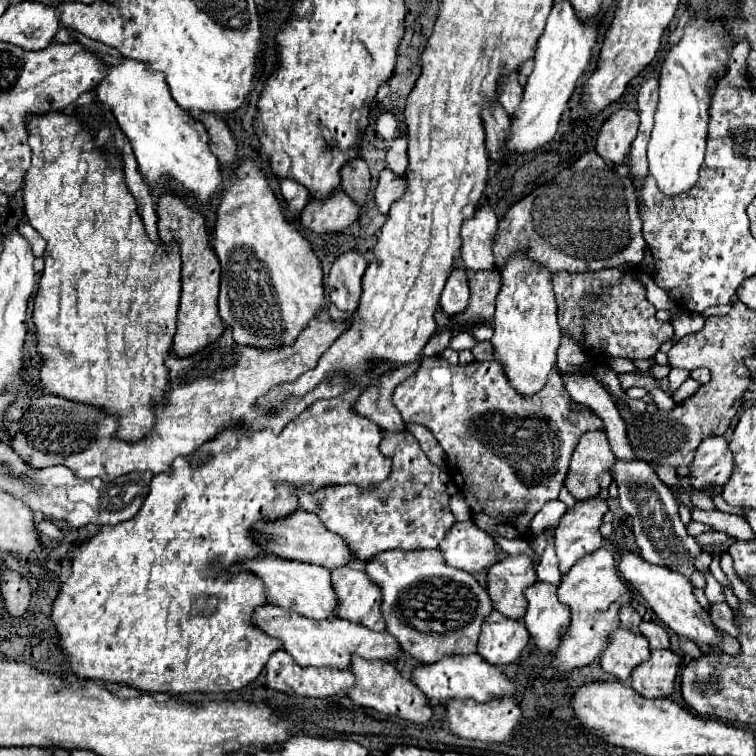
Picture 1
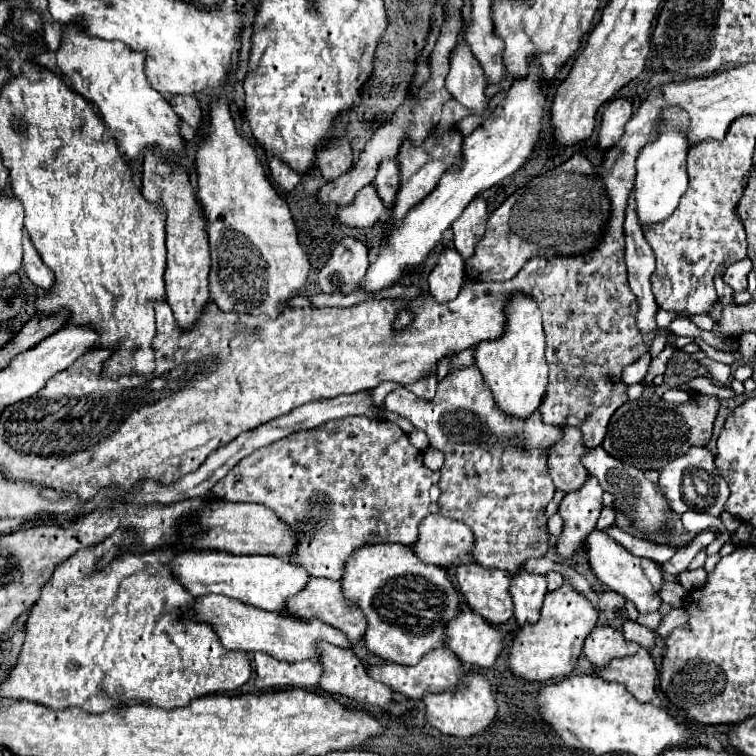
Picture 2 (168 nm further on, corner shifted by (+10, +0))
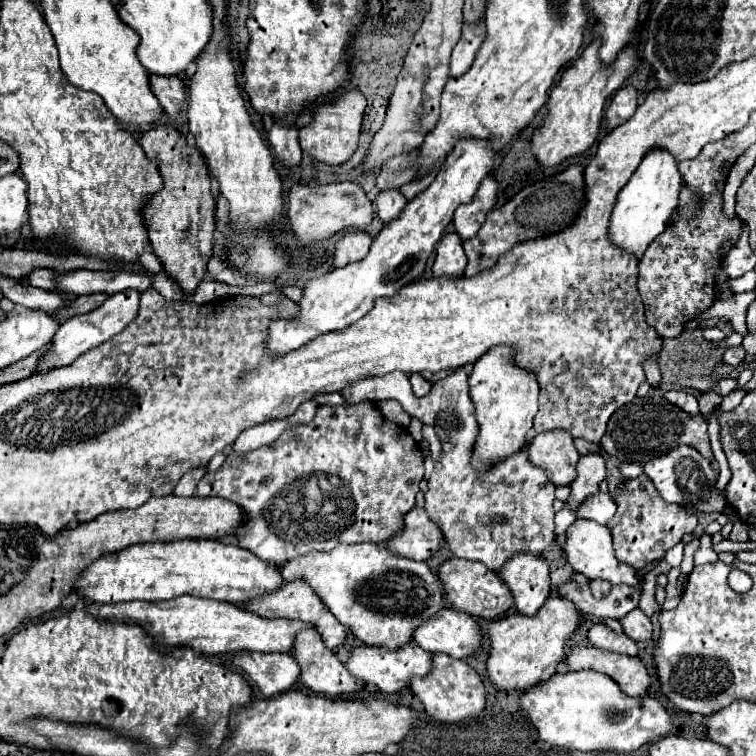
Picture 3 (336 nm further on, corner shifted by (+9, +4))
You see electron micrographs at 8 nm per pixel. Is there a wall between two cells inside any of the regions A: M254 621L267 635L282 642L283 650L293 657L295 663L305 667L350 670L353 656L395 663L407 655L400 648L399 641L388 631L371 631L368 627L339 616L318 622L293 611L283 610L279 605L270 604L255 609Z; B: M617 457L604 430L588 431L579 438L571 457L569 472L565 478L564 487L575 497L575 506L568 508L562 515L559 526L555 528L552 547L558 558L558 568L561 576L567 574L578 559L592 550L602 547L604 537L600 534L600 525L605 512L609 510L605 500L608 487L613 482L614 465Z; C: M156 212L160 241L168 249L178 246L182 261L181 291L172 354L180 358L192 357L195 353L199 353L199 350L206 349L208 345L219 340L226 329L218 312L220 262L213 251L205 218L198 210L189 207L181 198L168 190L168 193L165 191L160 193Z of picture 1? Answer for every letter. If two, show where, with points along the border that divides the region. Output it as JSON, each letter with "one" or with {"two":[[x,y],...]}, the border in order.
{"A":"one","B":{"two":[[604,497],[598,495],[576,500]]},"C":"one"}

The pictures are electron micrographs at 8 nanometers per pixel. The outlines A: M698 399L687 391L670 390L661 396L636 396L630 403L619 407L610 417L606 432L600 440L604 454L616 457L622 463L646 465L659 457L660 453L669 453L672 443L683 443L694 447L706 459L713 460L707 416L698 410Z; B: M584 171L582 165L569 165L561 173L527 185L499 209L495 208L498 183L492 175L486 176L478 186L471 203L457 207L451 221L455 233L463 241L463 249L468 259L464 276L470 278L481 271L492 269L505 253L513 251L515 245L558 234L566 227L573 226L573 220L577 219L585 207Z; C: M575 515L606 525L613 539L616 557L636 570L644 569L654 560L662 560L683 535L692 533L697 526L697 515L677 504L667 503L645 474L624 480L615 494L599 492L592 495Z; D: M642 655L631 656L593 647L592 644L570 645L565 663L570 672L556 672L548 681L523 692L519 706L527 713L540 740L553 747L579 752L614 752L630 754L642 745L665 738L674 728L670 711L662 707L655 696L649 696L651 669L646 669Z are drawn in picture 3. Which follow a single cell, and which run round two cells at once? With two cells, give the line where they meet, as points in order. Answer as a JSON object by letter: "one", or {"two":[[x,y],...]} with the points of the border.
{"A":{"two":[[661,395],[679,406],[687,414],[699,412]]},"B":{"two":[[495,208],[485,216],[475,235],[463,242]]},"C":{"two":[[613,494],[616,509],[606,525]]},"D":{"two":[[570,670],[590,669],[601,672],[607,674],[629,696],[647,695]]}}

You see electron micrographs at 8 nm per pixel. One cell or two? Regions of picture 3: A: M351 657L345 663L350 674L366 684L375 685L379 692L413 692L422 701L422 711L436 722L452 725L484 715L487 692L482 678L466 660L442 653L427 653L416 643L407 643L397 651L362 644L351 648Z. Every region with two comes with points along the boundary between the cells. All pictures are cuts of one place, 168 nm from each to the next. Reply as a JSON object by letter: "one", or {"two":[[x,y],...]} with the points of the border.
{"A":{"two":[[433,654],[431,670],[425,676],[415,677],[410,682],[408,689]]}}

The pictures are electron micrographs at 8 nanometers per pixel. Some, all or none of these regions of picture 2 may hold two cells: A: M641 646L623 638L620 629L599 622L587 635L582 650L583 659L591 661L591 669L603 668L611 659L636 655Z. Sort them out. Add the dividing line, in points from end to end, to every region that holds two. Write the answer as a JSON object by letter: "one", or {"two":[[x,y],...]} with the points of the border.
{"A":"one"}

